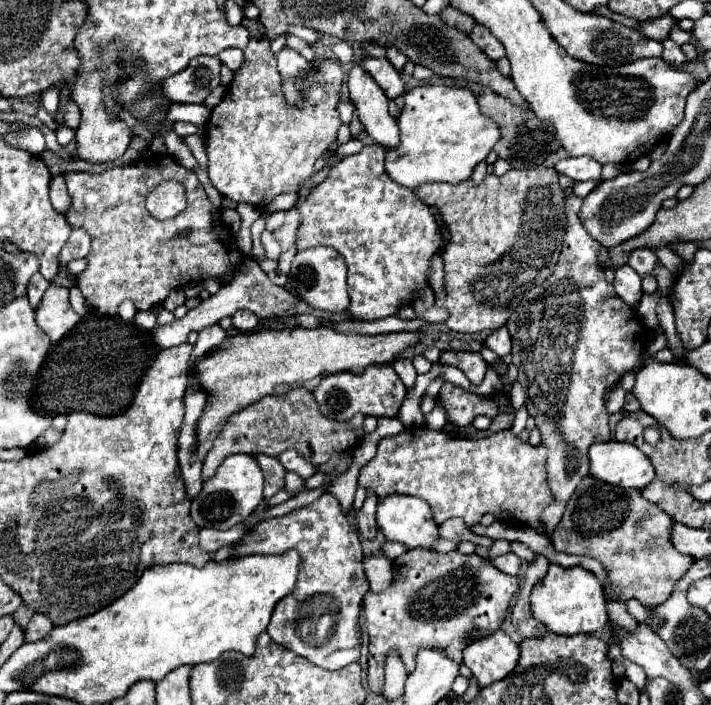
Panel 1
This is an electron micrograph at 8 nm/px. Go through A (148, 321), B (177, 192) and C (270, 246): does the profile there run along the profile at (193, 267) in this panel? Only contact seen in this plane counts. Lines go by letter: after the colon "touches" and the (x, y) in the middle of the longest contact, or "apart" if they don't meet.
A: touches (149, 309)
B: touches (154, 188)
C: apart

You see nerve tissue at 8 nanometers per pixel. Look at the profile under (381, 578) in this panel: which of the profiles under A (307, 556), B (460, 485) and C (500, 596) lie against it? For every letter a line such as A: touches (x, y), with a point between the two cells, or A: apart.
A: touches (365, 573)
B: apart
C: touches (389, 583)

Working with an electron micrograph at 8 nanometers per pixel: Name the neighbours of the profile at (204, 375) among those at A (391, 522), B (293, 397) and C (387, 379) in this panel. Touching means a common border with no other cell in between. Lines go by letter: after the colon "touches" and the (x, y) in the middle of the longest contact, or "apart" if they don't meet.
A: apart
B: touches (248, 406)
C: touches (351, 371)

